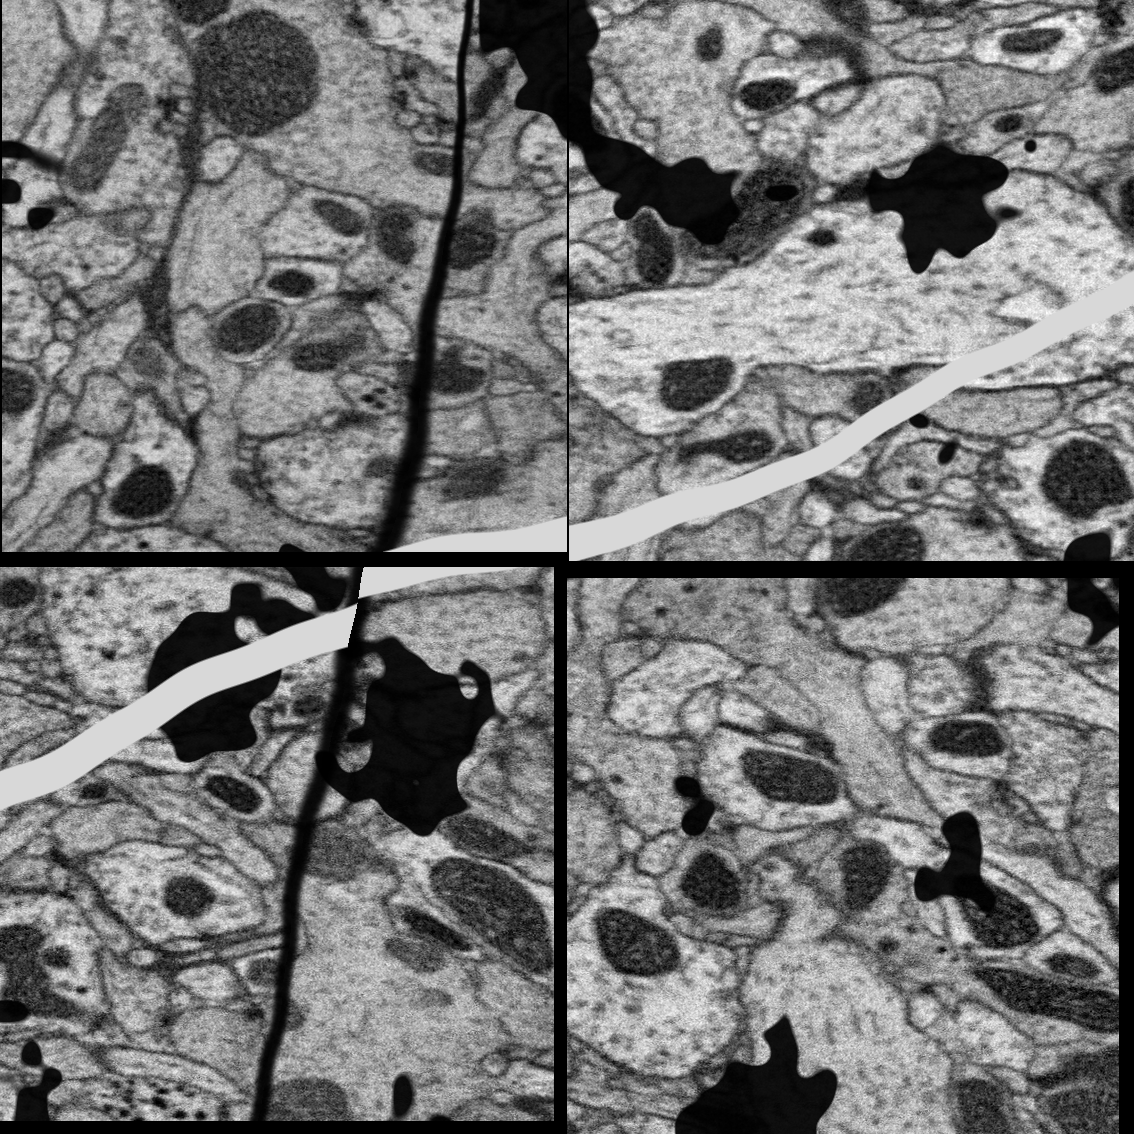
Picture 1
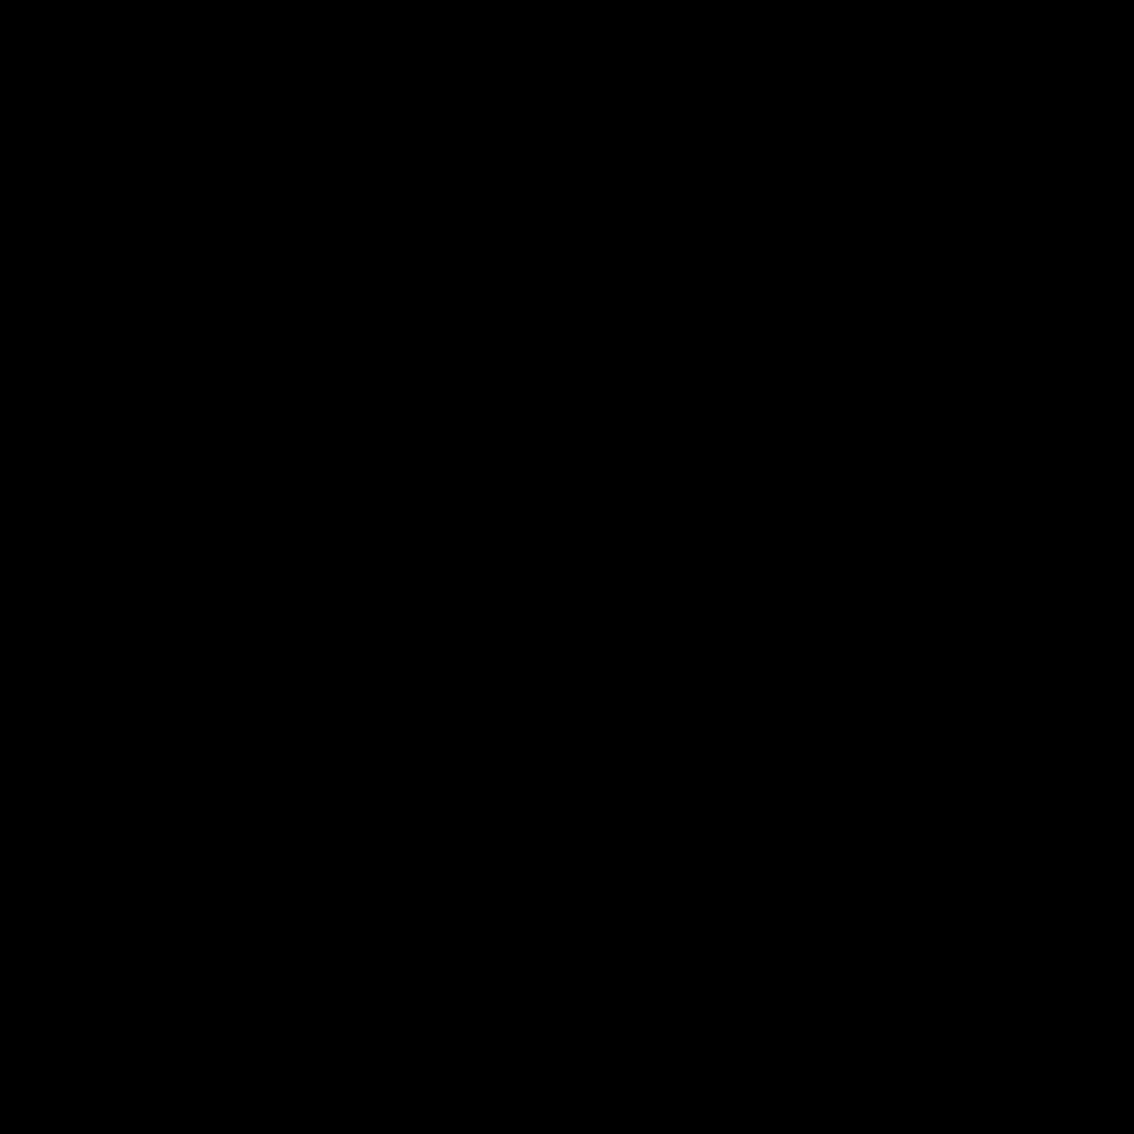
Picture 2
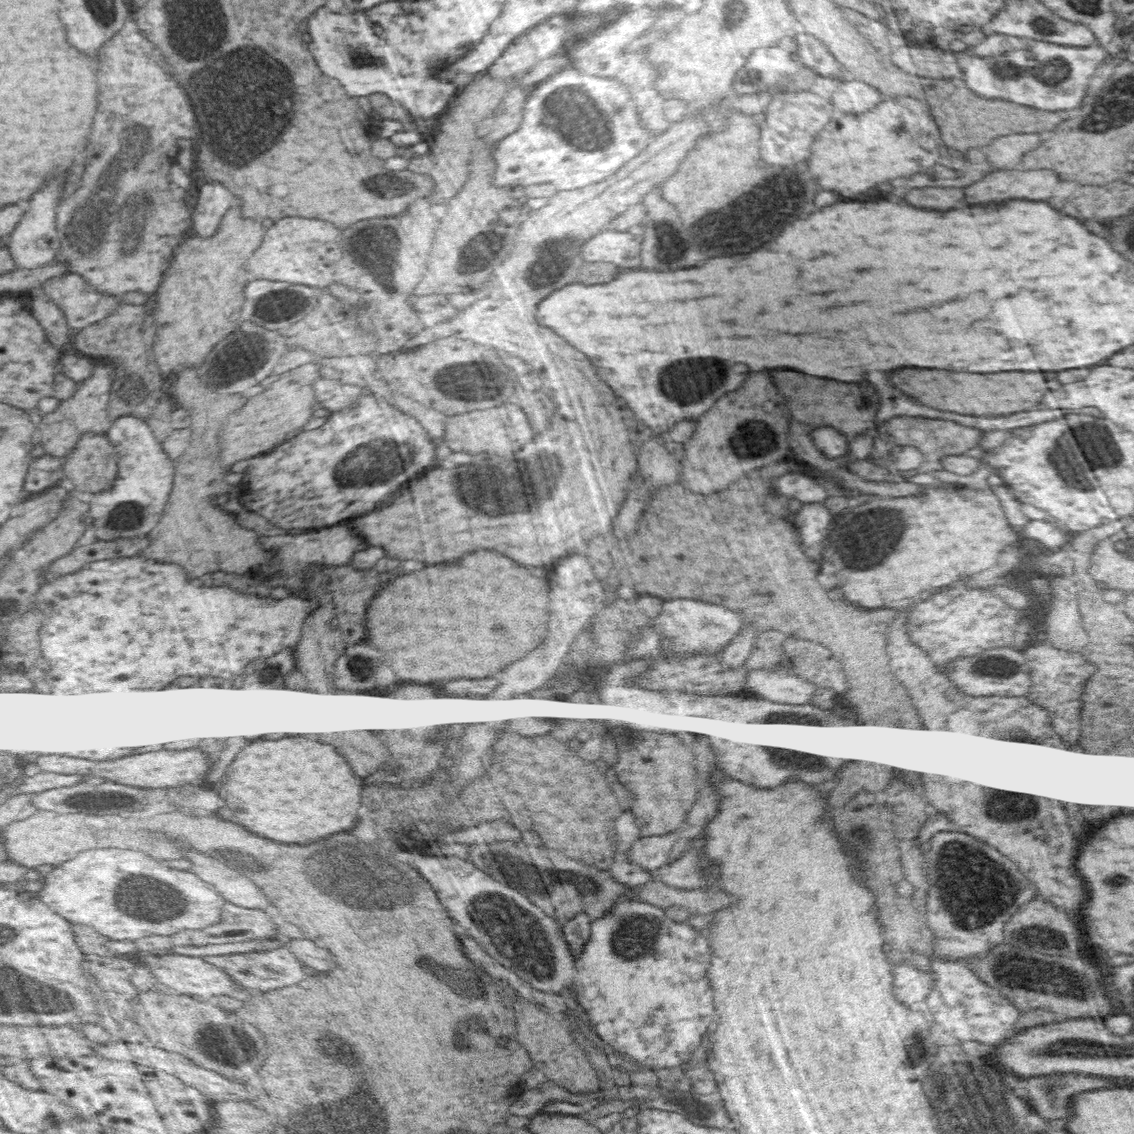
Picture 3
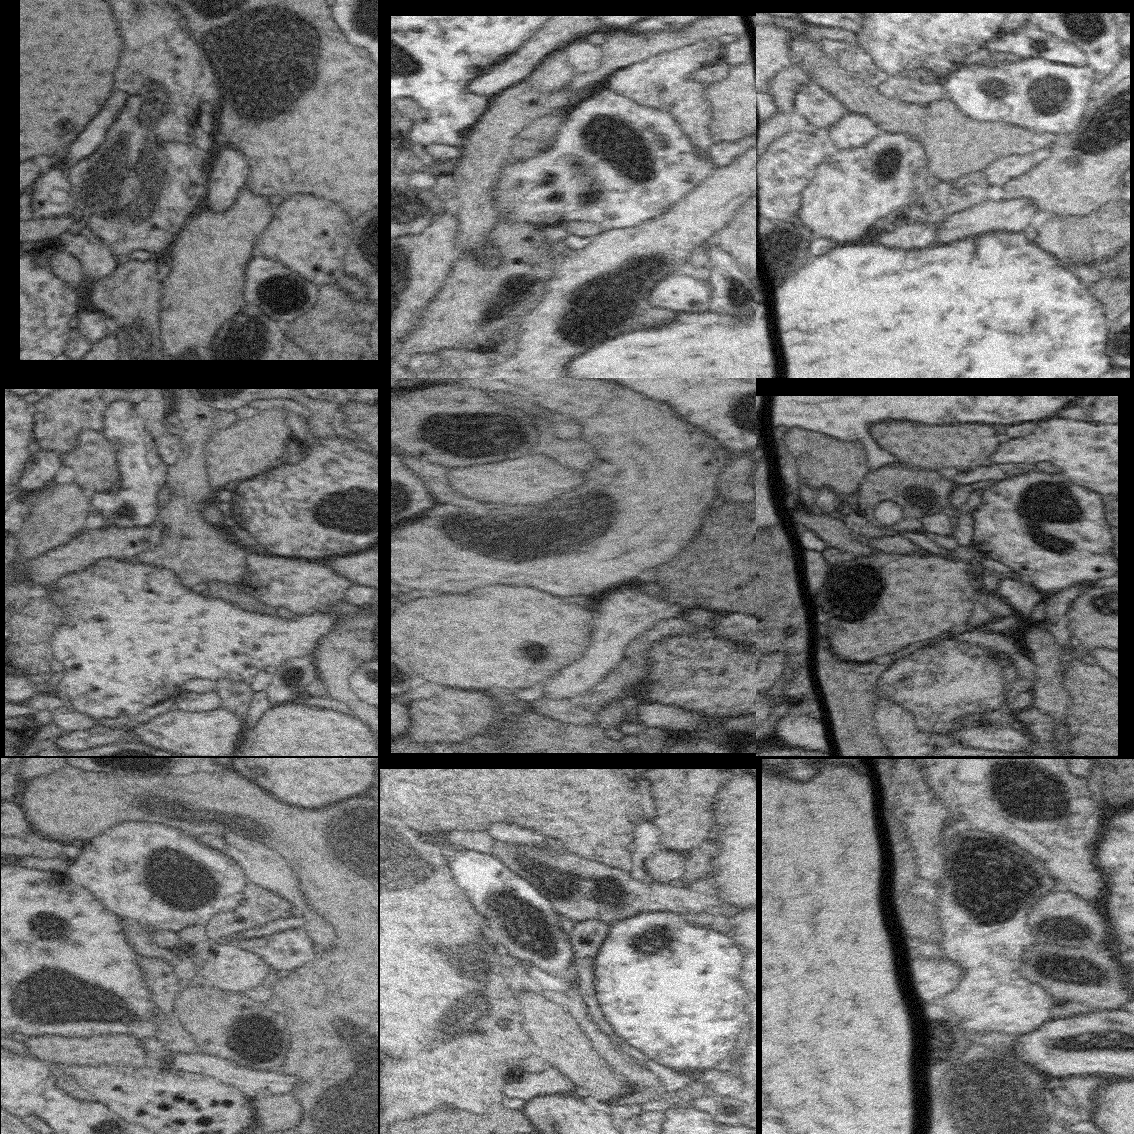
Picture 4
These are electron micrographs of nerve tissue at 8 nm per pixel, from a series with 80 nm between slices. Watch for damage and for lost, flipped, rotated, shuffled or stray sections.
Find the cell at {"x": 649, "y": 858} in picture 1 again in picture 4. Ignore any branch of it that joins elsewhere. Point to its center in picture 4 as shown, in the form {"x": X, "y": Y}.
{"x": 663, "y": 868}

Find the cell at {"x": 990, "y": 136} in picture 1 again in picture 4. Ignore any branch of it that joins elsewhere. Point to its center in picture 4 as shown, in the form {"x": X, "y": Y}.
{"x": 1001, "y": 171}

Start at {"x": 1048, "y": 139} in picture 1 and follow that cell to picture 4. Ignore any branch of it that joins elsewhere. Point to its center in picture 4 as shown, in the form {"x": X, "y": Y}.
{"x": 990, "y": 216}

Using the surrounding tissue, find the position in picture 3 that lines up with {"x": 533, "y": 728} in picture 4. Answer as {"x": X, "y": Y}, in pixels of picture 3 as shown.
{"x": 492, "y": 743}

